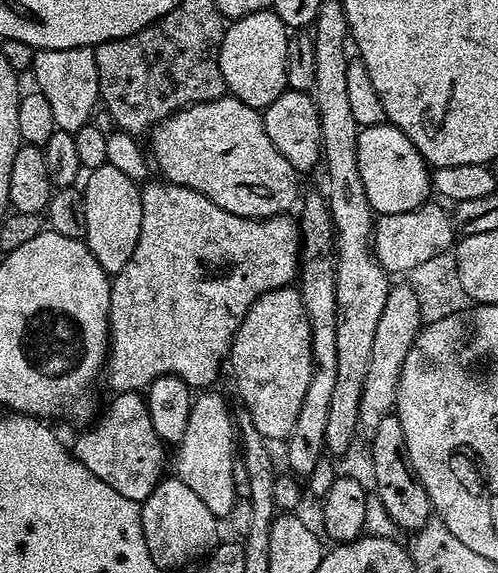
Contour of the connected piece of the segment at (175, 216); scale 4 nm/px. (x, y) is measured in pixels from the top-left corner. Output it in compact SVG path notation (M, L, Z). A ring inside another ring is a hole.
M158 182L142 184L139 192L141 197L141 237L137 237L137 249L133 249L133 257L129 257L129 261L125 261L125 269L121 269L111 279L111 296L109 297L111 333L105 364L105 379L107 375L107 383L115 393L121 391L142 392L162 375L176 375L192 389L210 388L214 384L211 382L219 375L219 366L222 363L224 366L225 360L230 356L231 343L235 339L235 334L245 313L249 313L253 301L257 301L257 297L278 287L292 286L296 282L301 266L299 224L290 214L274 215L268 219L246 219L221 209L221 205L213 205L213 201L209 201L209 197L205 197L193 189L182 187L176 183Z

